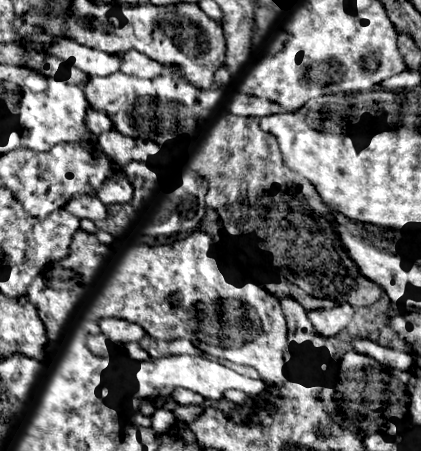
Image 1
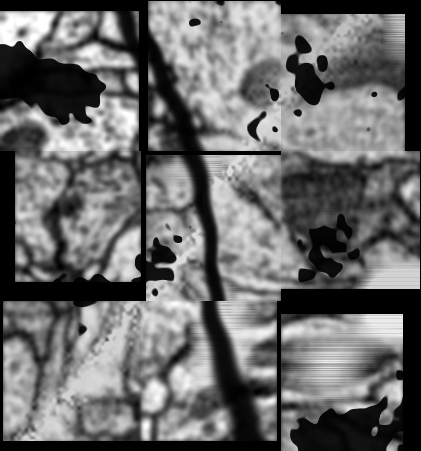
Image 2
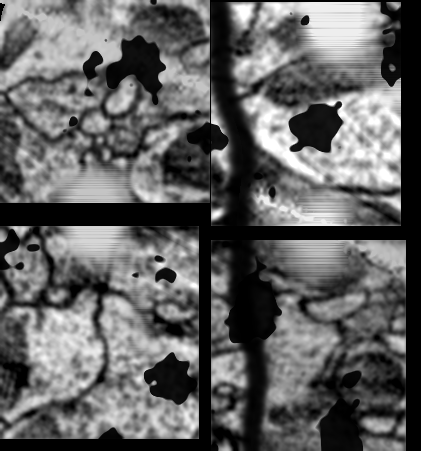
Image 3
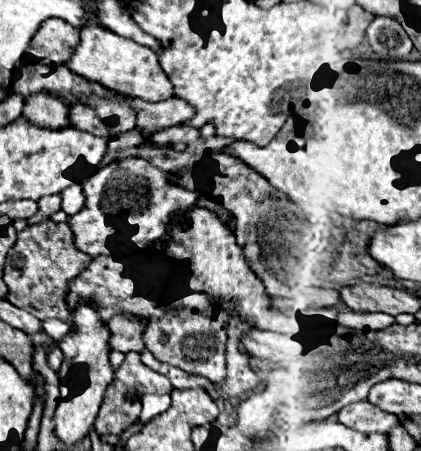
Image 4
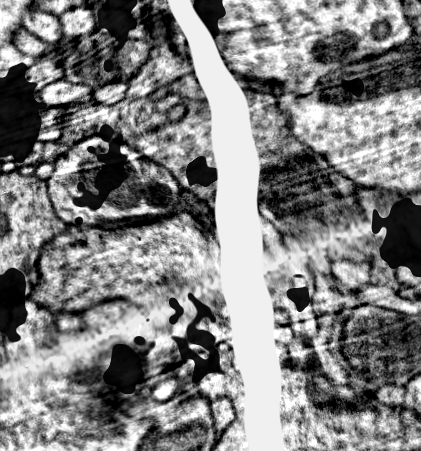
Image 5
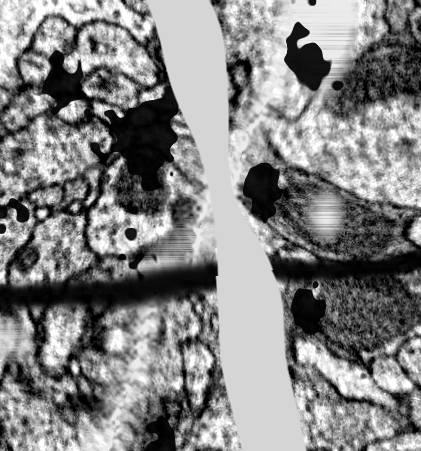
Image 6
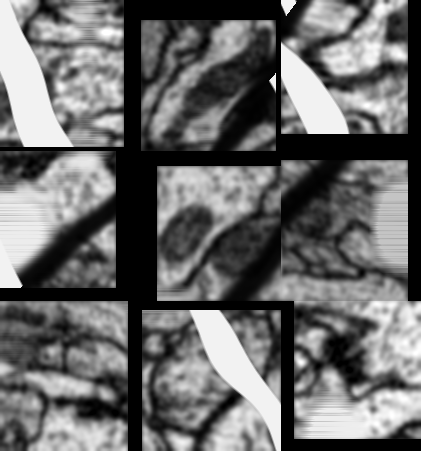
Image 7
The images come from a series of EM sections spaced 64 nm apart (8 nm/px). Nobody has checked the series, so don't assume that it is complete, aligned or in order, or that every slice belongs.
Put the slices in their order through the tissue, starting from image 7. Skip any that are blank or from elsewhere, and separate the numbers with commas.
7, 2, 4, 6, 5, 1, 3

